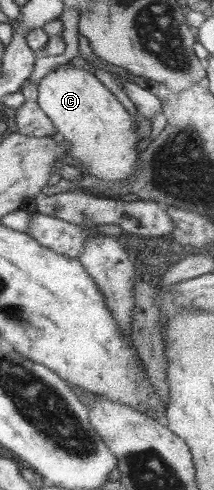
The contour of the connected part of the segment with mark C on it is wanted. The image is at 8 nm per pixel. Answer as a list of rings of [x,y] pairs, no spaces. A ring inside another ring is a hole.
[[[66,63],[46,74],[38,82],[36,89],[39,109],[52,121],[57,136],[67,142],[68,155],[73,158],[73,162],[82,166],[87,175],[103,181],[123,181],[133,175],[138,154],[135,148],[141,137],[132,130],[130,115],[124,107],[92,73]]]

